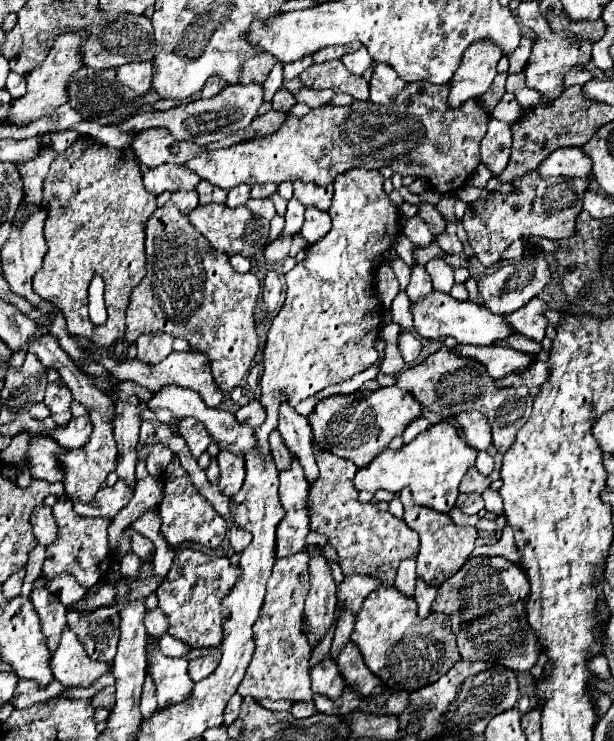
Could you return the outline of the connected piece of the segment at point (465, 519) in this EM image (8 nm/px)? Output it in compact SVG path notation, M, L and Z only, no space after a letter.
M455 504L453 510L449 512L449 518L451 518L455 524L459 524L459 526L475 526L475 524L479 522L479 516L467 516L467 514L459 512L459 506L457 506L457 504Z

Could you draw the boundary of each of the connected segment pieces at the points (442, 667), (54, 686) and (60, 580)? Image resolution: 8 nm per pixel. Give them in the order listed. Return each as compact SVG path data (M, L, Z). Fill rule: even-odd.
M381 586L367 596L357 614L351 640L359 646L367 668L385 682L387 688L415 692L447 674L461 660L455 632L447 616L431 612L427 618L417 618L415 624L403 626L403 596L395 586ZM399 594L399 596L393 596Z
M19 680L17 688L15 688L15 696L9 700L9 704L13 708L27 708L27 706L33 706L33 702L49 700L65 690L67 690L67 686L59 684L57 680L51 680L51 684L47 688L35 688L35 684L31 684L31 680Z
M59 574L59 576L55 576L55 578L49 580L49 582L51 582L51 584L49 584L47 588L53 590L53 592L57 594L57 598L59 598L65 606L69 606L69 604L73 604L73 602L77 602L79 598L85 596L83 586L81 586L73 576L69 576L69 574Z

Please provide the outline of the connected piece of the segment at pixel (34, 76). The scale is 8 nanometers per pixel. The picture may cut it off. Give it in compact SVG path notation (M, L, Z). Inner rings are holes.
M61 34L55 40L53 50L43 60L43 64L27 74L27 94L19 100L11 100L11 110L3 118L7 124L27 126L33 120L39 120L43 116L51 116L61 104L67 102L67 84L69 84L73 72L83 68L83 58L79 52L81 42L83 42L83 36L67 36L67 34Z

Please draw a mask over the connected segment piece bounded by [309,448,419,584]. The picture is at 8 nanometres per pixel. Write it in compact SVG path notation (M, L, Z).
M315 448L315 460L319 466L319 480L309 488L309 514L311 530L329 538L329 544L337 550L341 570L345 576L367 574L381 578L385 584L393 584L399 562L415 558L419 552L419 536L403 520L397 520L389 512L381 512L373 502L359 502L353 476L357 466L351 460L339 460L331 452Z

